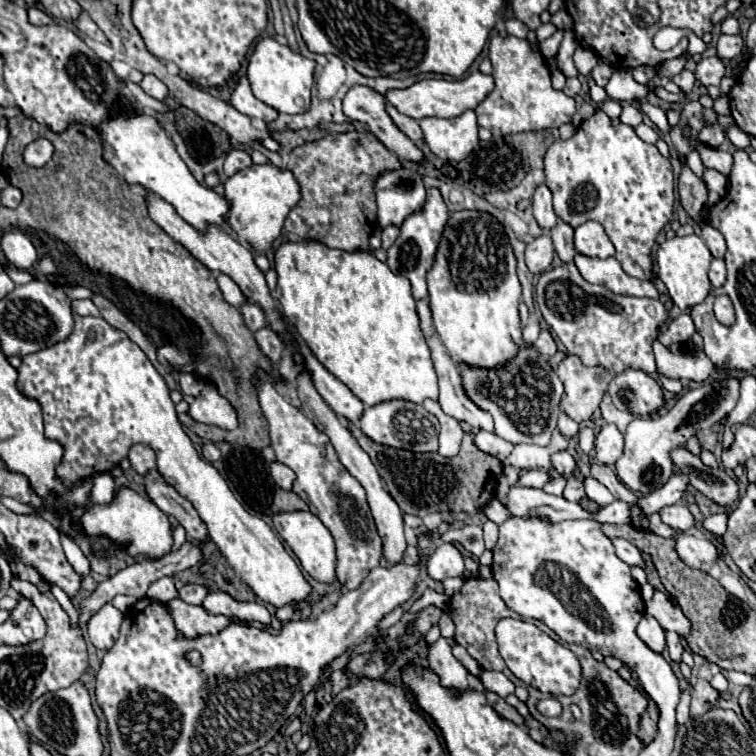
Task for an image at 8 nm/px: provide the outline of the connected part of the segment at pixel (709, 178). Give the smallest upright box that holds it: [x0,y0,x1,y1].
[703,168,729,206]

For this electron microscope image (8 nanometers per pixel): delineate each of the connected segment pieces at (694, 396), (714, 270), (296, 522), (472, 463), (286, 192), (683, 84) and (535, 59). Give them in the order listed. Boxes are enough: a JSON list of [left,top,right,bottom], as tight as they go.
[[617,376,739,494],[709,260,725,288],[273,512,337,584],[349,424,501,516],[225,164,301,250],[673,70,695,92],[475,36,575,136]]

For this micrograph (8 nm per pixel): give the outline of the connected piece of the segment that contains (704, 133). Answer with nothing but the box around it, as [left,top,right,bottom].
[699,122,727,148]

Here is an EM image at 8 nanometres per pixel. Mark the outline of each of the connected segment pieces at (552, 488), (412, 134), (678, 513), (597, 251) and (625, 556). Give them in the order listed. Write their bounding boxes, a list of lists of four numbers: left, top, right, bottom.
[[543,474,565,496],[385,104,423,142],[661,504,697,532],[575,220,615,258],[611,538,643,566]]

